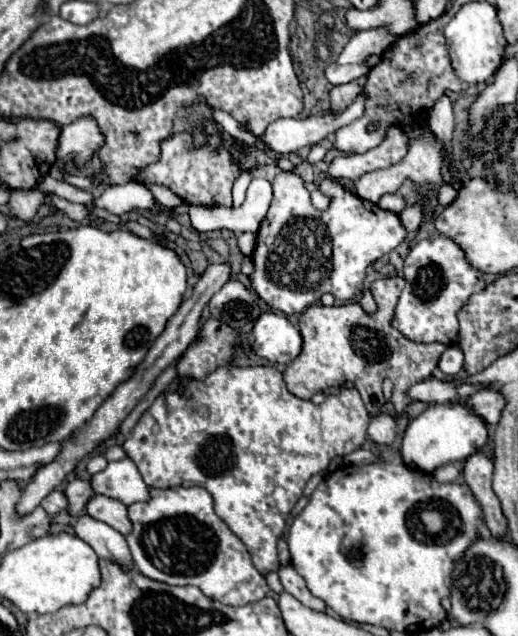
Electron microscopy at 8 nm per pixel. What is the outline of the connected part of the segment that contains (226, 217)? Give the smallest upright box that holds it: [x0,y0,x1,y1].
[189,178,271,232]

